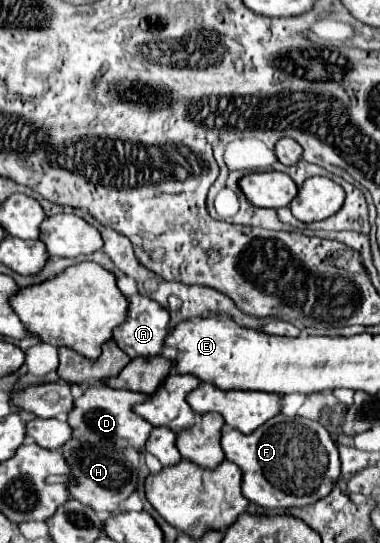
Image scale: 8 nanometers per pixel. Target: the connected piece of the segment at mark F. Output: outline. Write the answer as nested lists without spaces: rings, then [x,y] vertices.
[[[278,414],[252,434],[224,430],[220,444],[226,460],[242,470],[242,494],[262,508],[286,510],[292,506],[308,506],[324,498],[340,474],[338,448],[328,430],[300,416],[290,418]]]

